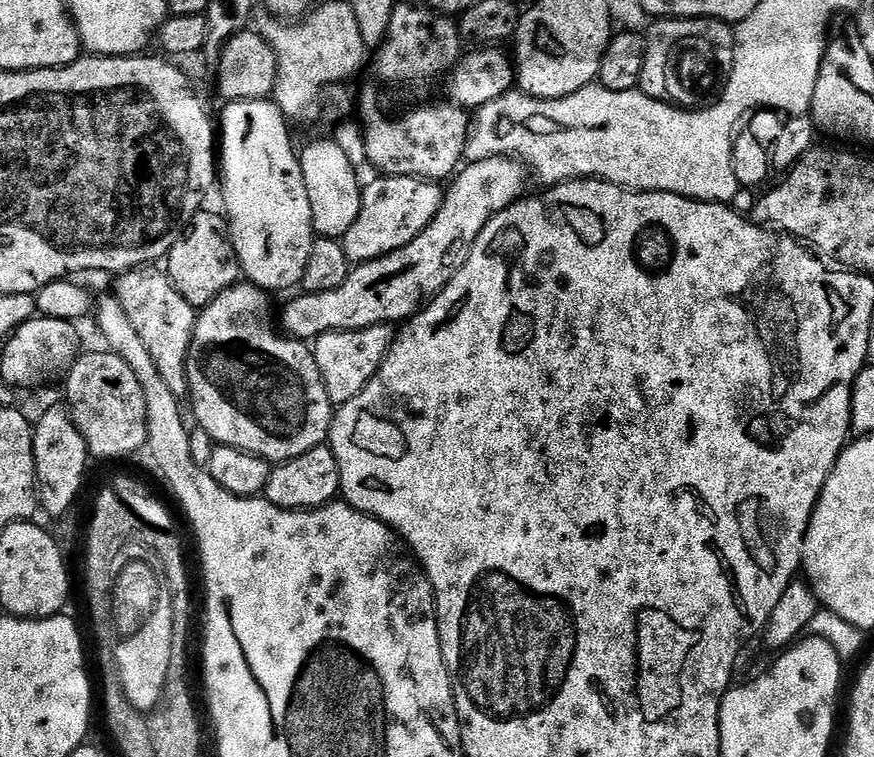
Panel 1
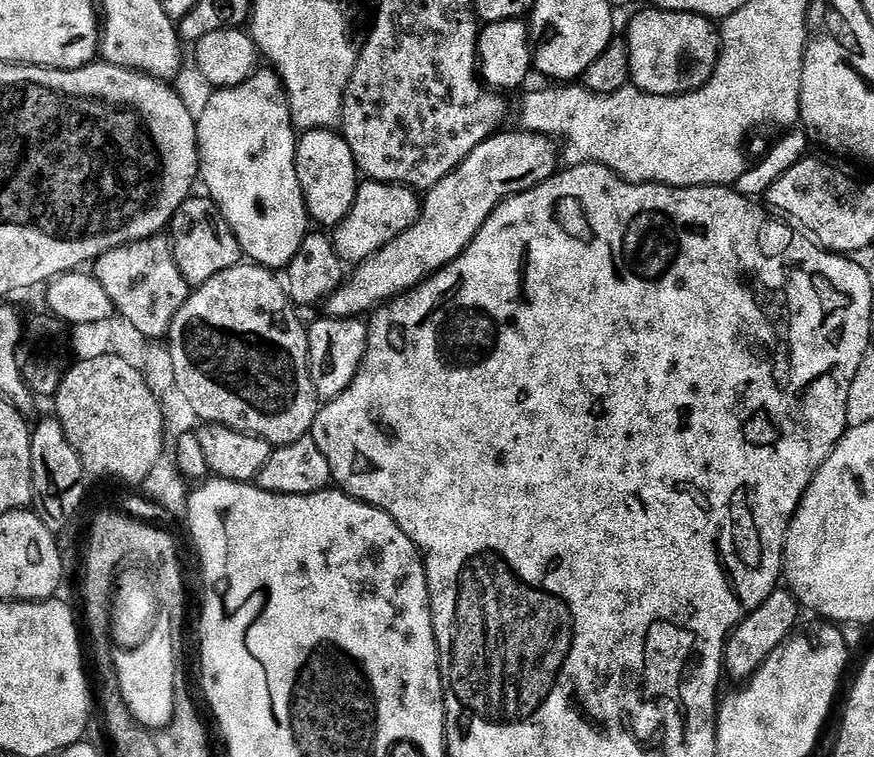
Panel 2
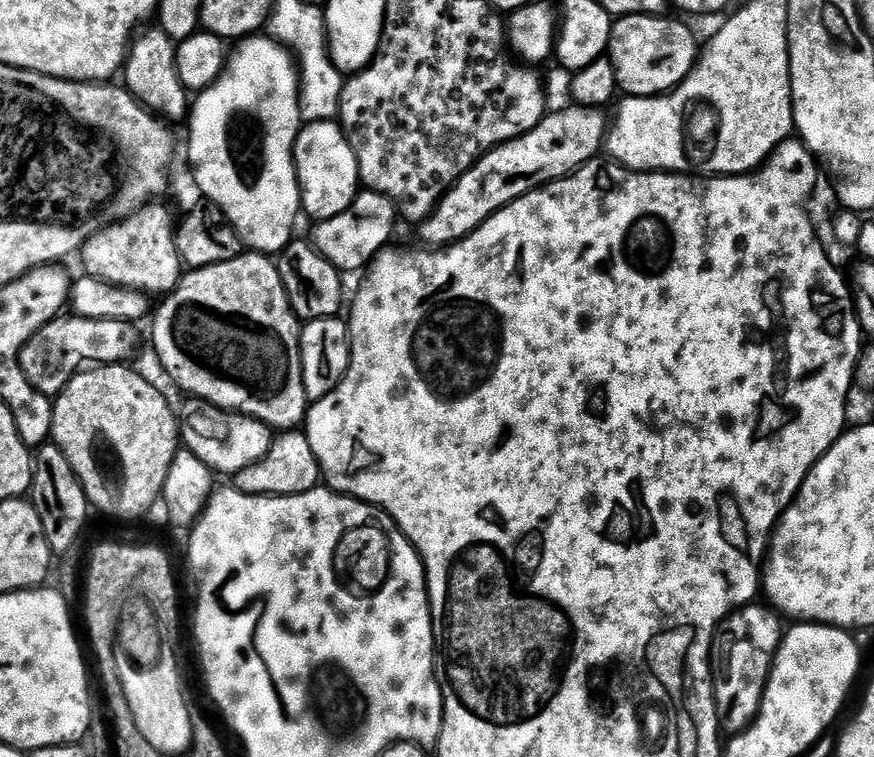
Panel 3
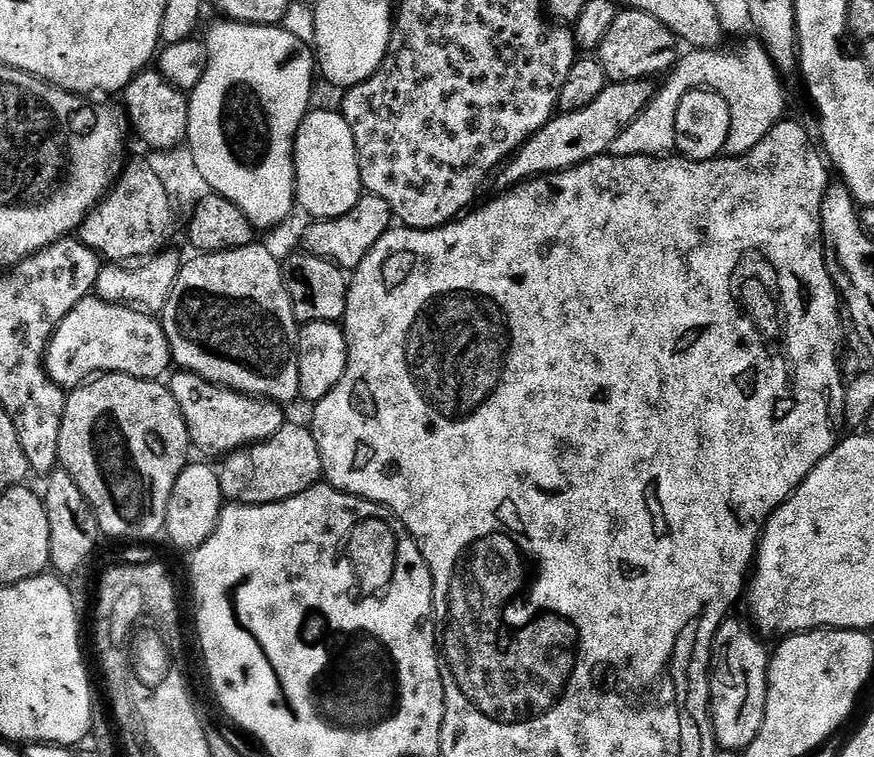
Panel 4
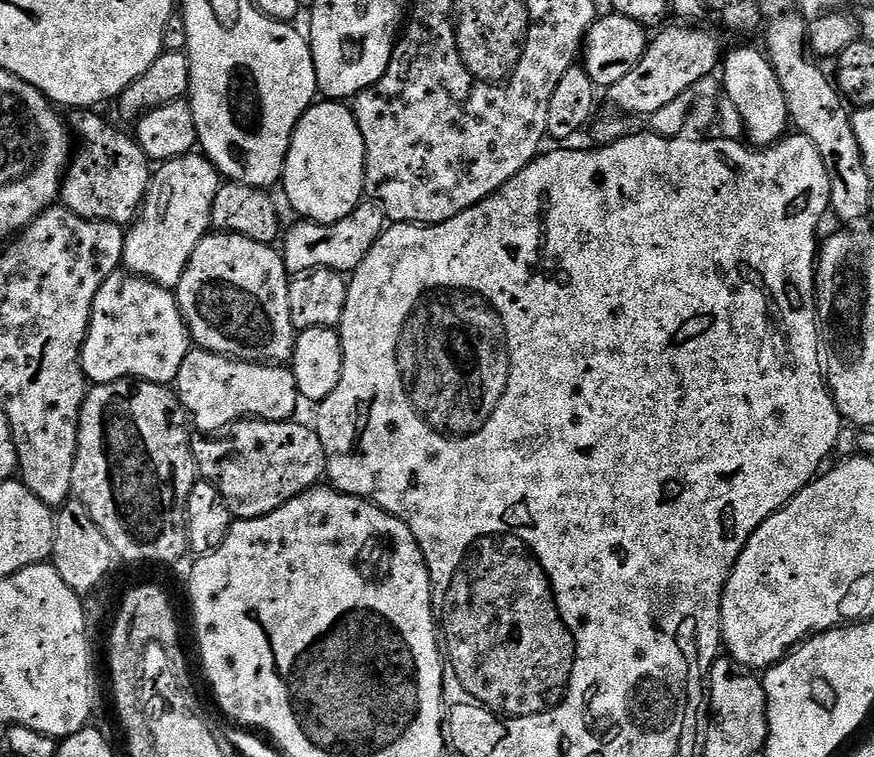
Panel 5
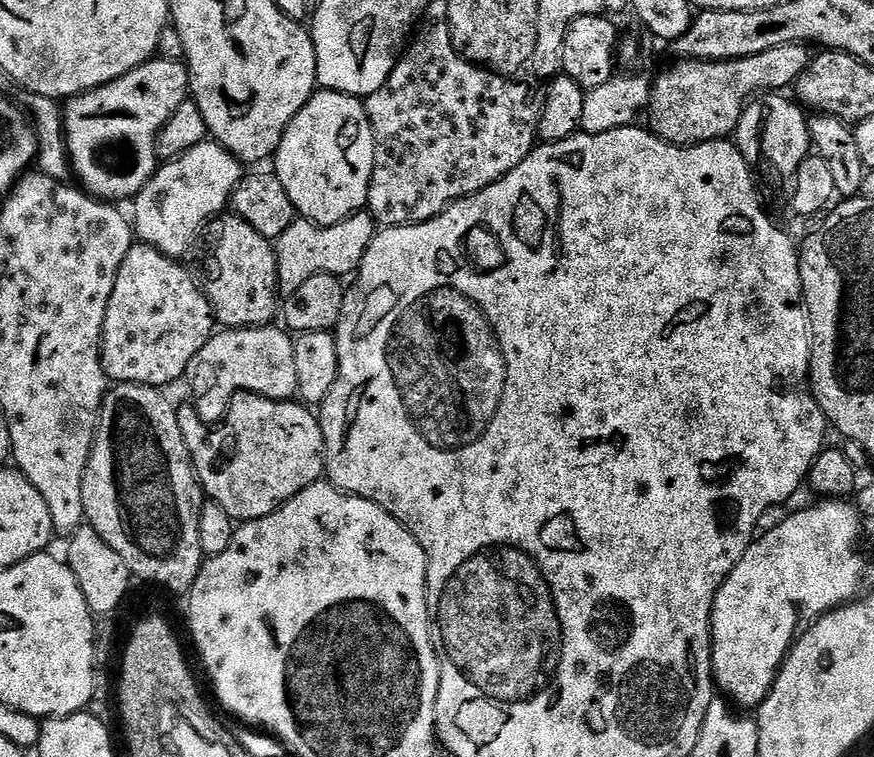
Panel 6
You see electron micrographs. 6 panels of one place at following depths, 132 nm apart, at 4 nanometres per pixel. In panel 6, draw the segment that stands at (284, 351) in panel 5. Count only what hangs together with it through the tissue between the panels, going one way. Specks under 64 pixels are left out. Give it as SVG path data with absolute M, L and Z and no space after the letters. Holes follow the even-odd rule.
M221 214L209 220L203 236L208 243L208 257L204 260L202 291L212 308L215 323L224 330L271 325L275 321L272 319L278 316L278 274L273 241L258 234L254 226L235 214Z

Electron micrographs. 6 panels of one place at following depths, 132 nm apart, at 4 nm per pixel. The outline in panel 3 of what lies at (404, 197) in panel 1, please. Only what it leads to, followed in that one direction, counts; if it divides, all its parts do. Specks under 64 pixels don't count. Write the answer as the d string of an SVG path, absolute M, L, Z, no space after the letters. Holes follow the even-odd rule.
M364 190L356 201L342 214L329 220L319 221L312 232L310 243L317 252L322 253L341 273L367 269L382 249L389 247L392 231L398 221L398 209L390 198L380 192Z

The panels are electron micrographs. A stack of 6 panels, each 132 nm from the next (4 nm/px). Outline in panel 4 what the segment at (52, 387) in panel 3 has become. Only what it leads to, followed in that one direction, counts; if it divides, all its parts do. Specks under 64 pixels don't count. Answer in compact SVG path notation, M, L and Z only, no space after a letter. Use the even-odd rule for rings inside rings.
M95 294L78 302L74 310L66 314L64 321L53 332L52 339L47 341L44 355L44 367L48 376L65 390L78 388L81 384L109 372L121 372L143 380L160 380L168 364L170 368L172 363L172 347L168 344L163 323L155 315L136 306L110 304Z

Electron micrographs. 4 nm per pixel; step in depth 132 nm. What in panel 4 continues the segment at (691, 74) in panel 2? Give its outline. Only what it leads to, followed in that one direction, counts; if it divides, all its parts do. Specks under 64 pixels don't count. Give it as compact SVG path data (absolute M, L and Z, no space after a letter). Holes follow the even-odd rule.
M633 10L617 11L614 22L606 35L600 37L600 47L598 49L598 59L609 81L619 82L622 80L646 80L656 78L659 72L667 73L676 64L678 53L676 54L678 41L665 24L658 18L652 17L646 12Z

